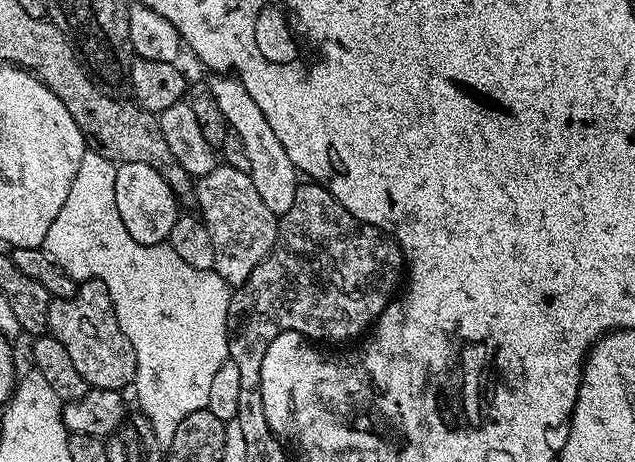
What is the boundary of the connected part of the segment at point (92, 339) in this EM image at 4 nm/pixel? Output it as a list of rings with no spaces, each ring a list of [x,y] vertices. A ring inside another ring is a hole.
[[[102,279],[79,282],[78,292],[67,299],[51,299],[48,331],[64,349],[68,349],[68,357],[72,357],[87,388],[125,392],[133,384],[136,349],[132,349],[132,341],[124,337],[124,329],[120,329],[120,321],[116,321],[108,285],[104,285]]]

